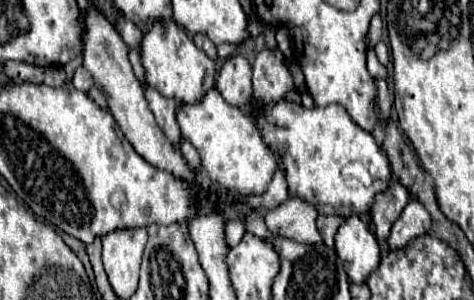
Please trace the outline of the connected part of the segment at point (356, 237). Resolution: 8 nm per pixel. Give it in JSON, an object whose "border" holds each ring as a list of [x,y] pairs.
{"border":[[[358,216],[346,218],[346,222],[340,226],[340,230],[336,234],[336,254],[338,254],[352,284],[364,284],[366,278],[370,276],[370,272],[376,270],[380,264],[378,240],[376,240],[374,232],[370,232],[370,228]]]}

